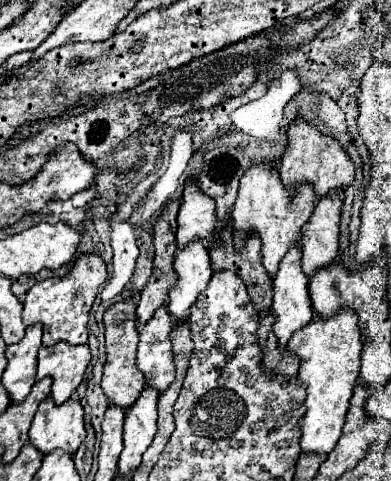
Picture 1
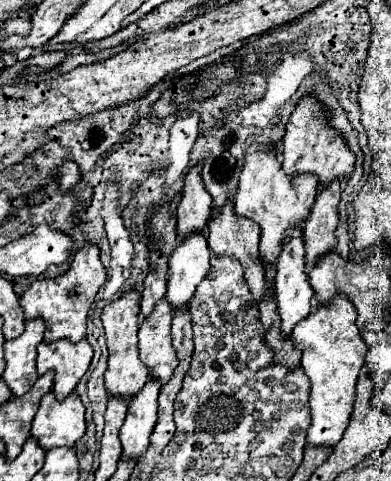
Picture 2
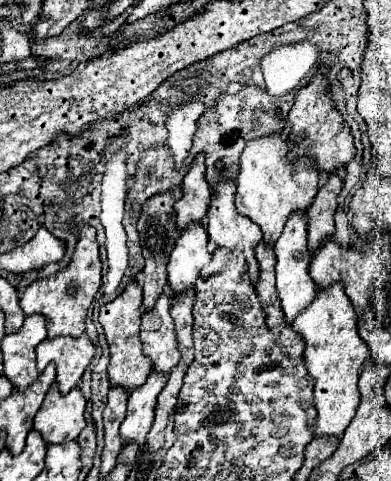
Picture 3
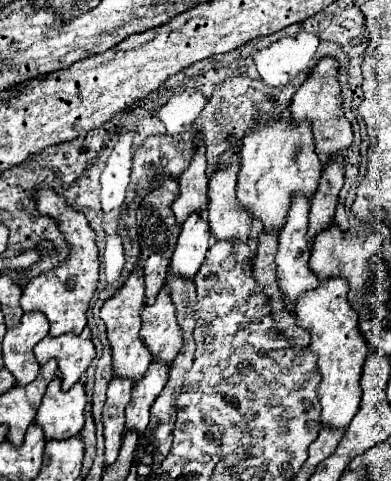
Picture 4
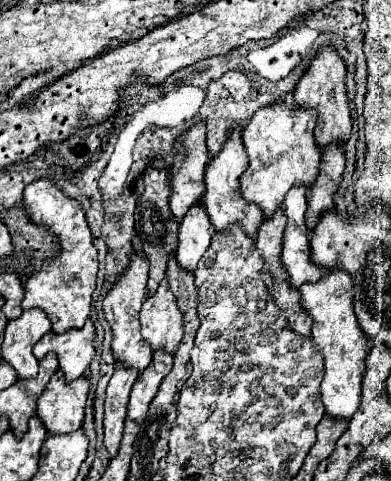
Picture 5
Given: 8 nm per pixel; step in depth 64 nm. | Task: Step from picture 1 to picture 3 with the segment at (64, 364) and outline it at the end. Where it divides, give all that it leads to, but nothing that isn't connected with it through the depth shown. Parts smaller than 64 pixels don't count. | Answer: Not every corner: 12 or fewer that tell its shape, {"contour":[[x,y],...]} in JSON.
{"contour":[[88,336],[46,338],[38,370],[56,364],[60,394],[68,394],[92,362]]}

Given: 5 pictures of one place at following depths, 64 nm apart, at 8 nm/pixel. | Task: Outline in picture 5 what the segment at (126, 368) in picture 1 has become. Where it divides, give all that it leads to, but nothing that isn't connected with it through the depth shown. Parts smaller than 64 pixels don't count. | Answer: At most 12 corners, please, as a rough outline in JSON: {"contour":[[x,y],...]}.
{"contour":[[134,254],[102,302],[114,358],[144,372],[152,348],[138,320],[148,262]]}

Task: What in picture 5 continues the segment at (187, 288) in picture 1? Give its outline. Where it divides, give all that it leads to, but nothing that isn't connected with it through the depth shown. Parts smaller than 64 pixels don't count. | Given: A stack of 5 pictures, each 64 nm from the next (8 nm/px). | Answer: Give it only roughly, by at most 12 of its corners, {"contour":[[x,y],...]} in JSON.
{"contour":[[202,204],[180,222],[176,260],[194,272],[210,246],[212,224]]}

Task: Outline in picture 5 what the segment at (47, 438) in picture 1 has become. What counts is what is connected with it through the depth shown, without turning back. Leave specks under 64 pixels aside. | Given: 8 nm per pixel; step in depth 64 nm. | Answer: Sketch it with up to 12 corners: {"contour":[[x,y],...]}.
{"contour":[[58,370],[38,400],[48,434],[84,422],[88,378],[64,382]]}

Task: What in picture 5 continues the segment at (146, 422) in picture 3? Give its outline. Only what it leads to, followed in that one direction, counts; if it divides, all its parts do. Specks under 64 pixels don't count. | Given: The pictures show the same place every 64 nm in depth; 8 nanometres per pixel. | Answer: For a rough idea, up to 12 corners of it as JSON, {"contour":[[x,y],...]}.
{"contour":[[154,352],[130,392],[128,420],[142,424],[172,356]]}

